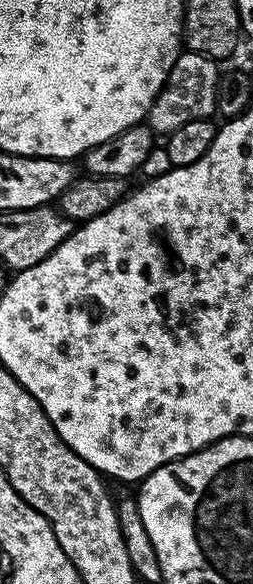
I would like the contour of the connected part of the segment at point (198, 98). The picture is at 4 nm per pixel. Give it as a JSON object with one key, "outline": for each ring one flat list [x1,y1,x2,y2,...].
{"outline":[[186,50,178,55,159,97,151,105,147,116,147,126,153,130,154,136,167,137,179,125,187,125,187,121,210,118,217,110,217,88,222,72,217,72,218,60,197,55]]}

